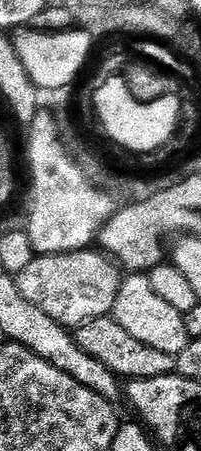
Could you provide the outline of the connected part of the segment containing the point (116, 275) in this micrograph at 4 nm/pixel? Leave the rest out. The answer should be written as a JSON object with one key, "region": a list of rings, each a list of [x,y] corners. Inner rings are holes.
{"region":[[[88,248],[70,251],[68,254],[38,255],[32,259],[32,262],[23,271],[18,271],[19,291],[29,300],[29,304],[37,304],[37,308],[41,308],[45,316],[53,316],[53,320],[57,320],[62,326],[78,328],[89,320],[97,320],[110,315],[123,284],[124,275],[120,267],[108,255],[98,249]]]}

